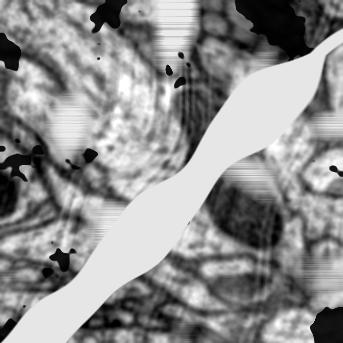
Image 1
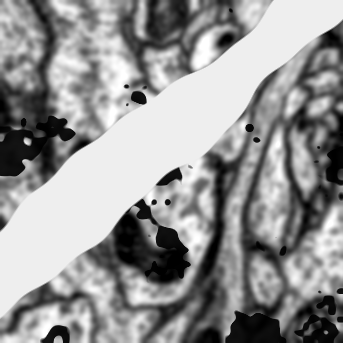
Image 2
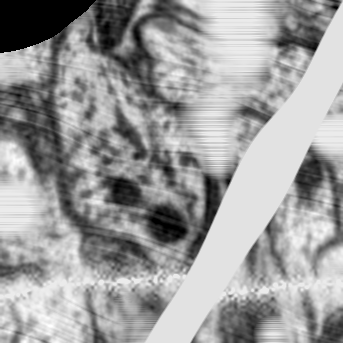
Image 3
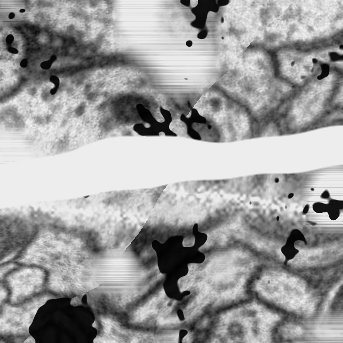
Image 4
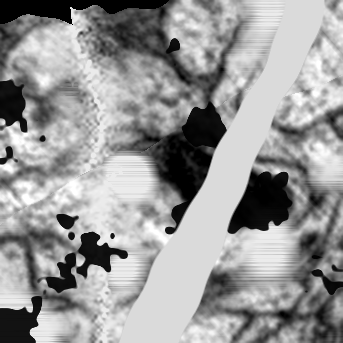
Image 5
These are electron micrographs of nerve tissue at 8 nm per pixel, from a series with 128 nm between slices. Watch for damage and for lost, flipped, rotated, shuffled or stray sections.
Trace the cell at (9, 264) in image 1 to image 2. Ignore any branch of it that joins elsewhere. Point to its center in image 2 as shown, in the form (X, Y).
(325, 81)

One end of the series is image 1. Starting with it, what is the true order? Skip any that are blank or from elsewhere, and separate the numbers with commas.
1, 5, 2, 4, 3

